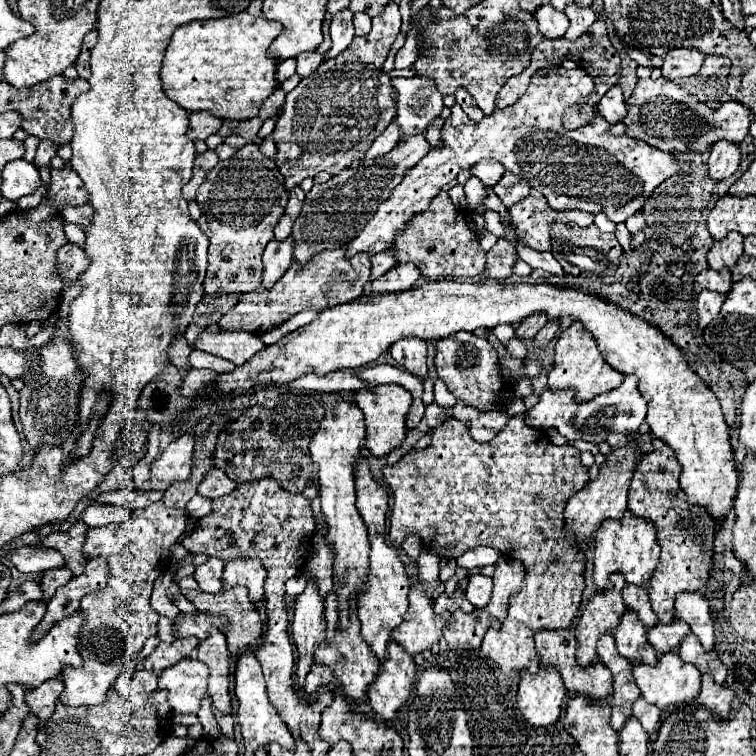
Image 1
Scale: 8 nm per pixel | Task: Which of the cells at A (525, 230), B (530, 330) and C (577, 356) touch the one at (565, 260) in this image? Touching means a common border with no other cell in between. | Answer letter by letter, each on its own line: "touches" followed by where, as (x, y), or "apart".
A: touches (550, 235)
B: apart
C: apart

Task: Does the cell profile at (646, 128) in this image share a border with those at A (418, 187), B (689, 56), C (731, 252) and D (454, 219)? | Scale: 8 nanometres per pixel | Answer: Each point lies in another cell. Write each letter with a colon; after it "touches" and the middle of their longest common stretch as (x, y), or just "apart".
A: touches (649, 144)
B: touches (669, 79)
C: apart
D: apart

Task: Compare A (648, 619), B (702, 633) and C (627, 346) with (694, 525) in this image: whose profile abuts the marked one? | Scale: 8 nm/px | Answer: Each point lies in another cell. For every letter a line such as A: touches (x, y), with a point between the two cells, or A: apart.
A: touches (651, 605)
B: touches (675, 599)
C: touches (679, 483)

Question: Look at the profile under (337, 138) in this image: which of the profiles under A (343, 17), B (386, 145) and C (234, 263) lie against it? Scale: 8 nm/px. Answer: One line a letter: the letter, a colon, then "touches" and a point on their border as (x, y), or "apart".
A: touches (340, 52)
B: touches (374, 140)
C: touches (281, 174)

